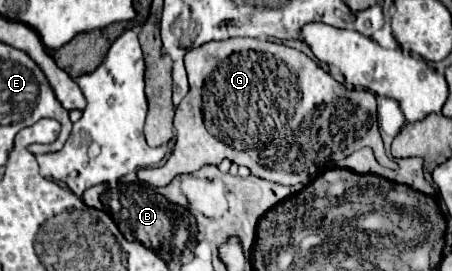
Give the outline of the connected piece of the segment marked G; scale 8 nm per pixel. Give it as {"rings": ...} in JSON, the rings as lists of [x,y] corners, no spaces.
{"rings":[[[252,37],[210,41],[186,53],[186,71],[190,91],[176,107],[174,117],[176,147],[162,169],[140,169],[136,173],[138,179],[144,183],[150,183],[154,187],[168,185],[176,175],[194,173],[204,165],[220,165],[222,159],[230,159],[236,165],[248,167],[252,175],[260,179],[280,185],[298,185],[298,183],[306,185],[314,181],[320,173],[332,169],[338,161],[346,159],[350,153],[366,145],[374,149],[380,165],[396,169],[396,163],[384,155],[382,137],[376,121],[376,95],[372,91],[362,89],[362,113],[360,113],[360,91],[346,89],[344,85],[334,81],[324,69],[320,69],[308,55],[304,55],[298,49]]]}

